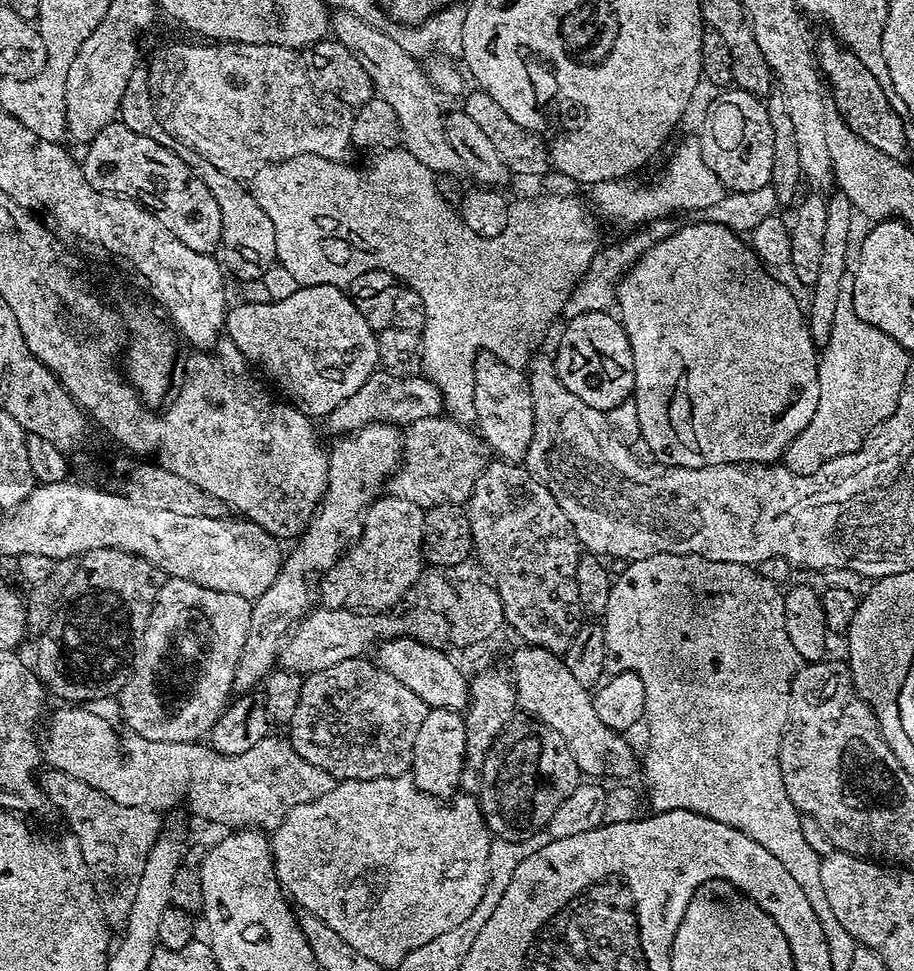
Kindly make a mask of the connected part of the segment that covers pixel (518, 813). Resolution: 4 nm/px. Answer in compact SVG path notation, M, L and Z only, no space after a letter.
M517 718L498 734L486 754L478 793L480 813L495 839L525 840L547 829L554 810L574 794L581 782L580 767L562 734L538 720Z

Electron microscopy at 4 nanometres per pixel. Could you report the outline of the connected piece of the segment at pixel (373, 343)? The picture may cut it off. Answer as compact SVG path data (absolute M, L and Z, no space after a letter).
M309 284L297 286L294 294L290 294L290 298L282 298L281 300L271 300L268 304L245 304L236 302L227 309L227 316L224 322L223 331L226 333L227 339L234 342L234 346L238 346L238 350L249 362L253 369L265 372L263 375L269 381L273 380L278 387L284 388L283 395L287 397L291 404L300 412L309 418L317 418L316 416L328 416L332 411L343 409L346 398L350 398L350 394L358 391L358 386L362 386L362 382L366 382L366 378L370 378L370 374L377 371L380 359L378 358L378 342L376 341L376 333L366 322L366 318L362 318L362 314L358 310L358 306L354 306L351 295L345 289L335 288L334 286L310 286Z

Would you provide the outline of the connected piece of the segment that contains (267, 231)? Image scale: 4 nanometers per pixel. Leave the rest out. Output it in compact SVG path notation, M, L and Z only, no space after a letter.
M176 144L174 150L178 154L178 158L182 158L182 162L186 162L186 166L190 166L190 170L194 170L194 174L198 174L198 178L202 178L202 182L206 182L206 190L210 190L210 194L214 194L214 202L218 202L218 210L222 214L222 234L220 235L218 256L223 267L229 273L232 271L237 276L237 281L240 282L263 280L266 270L270 270L273 264L277 263L274 226L270 222L269 216L262 211L262 206L258 206L251 191L245 185L244 188L240 185L243 183L237 177L222 174L222 170L218 170L218 166L206 162L206 158L202 158L202 154L190 150L190 146Z

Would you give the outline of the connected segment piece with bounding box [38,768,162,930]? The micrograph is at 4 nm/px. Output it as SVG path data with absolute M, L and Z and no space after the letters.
M57 768L41 771L38 783L43 799L60 811L61 818L68 823L67 831L80 848L89 877L94 881L100 908L104 911L104 921L109 929L119 929L130 914L130 902L134 902L134 890L138 890L144 863L162 835L156 821L159 819L148 808L122 806Z

